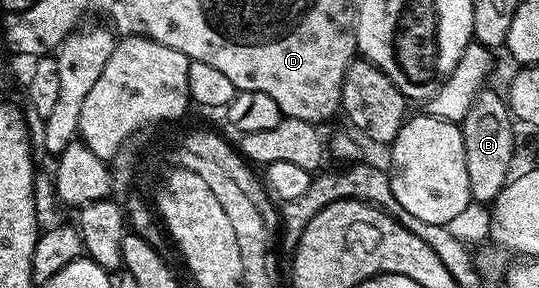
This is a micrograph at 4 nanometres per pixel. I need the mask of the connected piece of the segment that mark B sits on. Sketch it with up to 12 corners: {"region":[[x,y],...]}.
{"region":[[500,93],[477,94],[461,127],[472,201],[512,175],[516,121]]}

